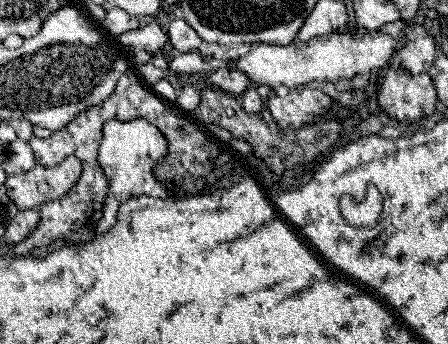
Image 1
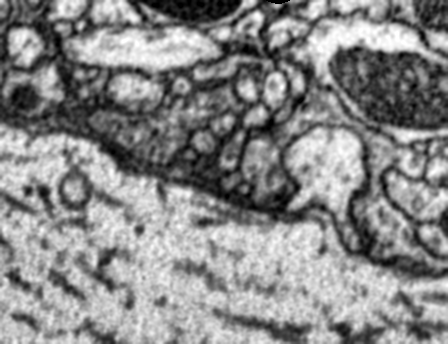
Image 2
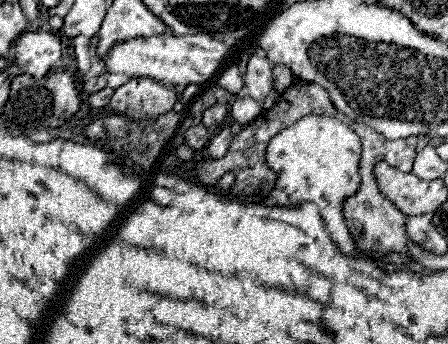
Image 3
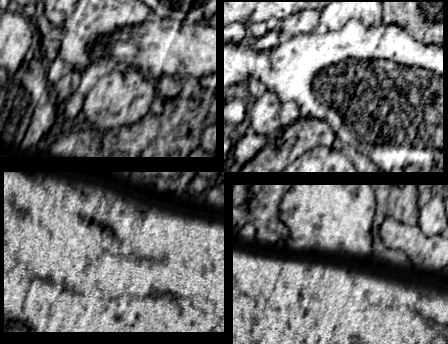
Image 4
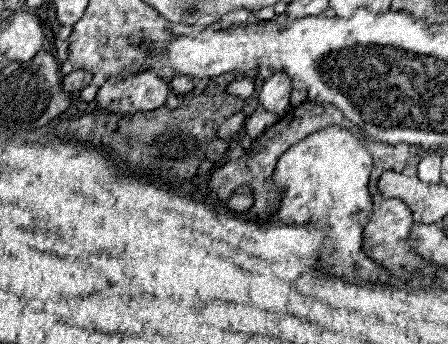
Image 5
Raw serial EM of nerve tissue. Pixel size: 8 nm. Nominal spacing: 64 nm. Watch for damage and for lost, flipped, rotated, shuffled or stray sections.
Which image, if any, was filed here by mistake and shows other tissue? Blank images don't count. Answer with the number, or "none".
none

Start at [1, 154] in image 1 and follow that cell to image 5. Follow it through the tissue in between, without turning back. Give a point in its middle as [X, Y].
[429, 166]

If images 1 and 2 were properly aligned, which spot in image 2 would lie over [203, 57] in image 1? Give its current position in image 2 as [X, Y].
[234, 45]

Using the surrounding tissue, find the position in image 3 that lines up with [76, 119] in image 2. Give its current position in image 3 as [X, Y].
[85, 125]

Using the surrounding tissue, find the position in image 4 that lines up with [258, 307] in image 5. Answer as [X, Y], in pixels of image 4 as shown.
[270, 305]

